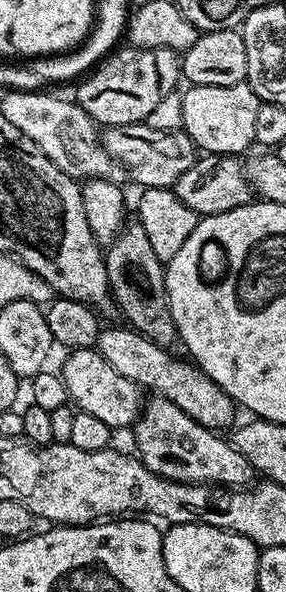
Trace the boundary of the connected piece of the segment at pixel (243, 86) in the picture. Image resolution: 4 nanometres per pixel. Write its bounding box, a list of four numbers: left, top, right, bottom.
[181,81,262,155]

